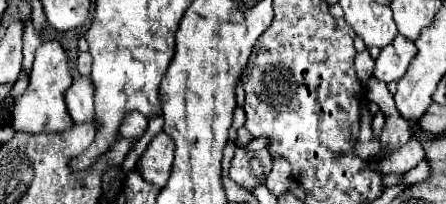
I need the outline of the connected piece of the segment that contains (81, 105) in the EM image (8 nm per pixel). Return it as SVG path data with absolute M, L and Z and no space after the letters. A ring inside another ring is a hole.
M77 77L65 91L65 103L73 123L93 121L93 83L87 77Z

